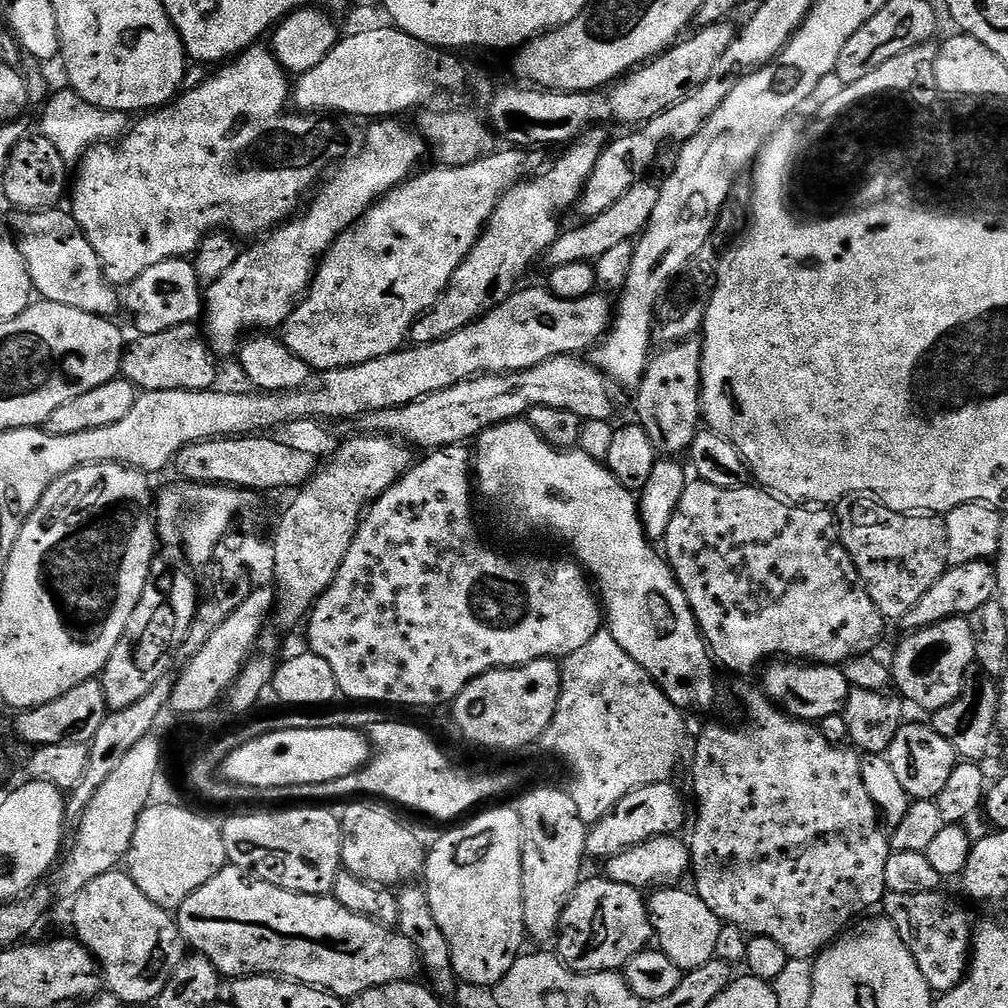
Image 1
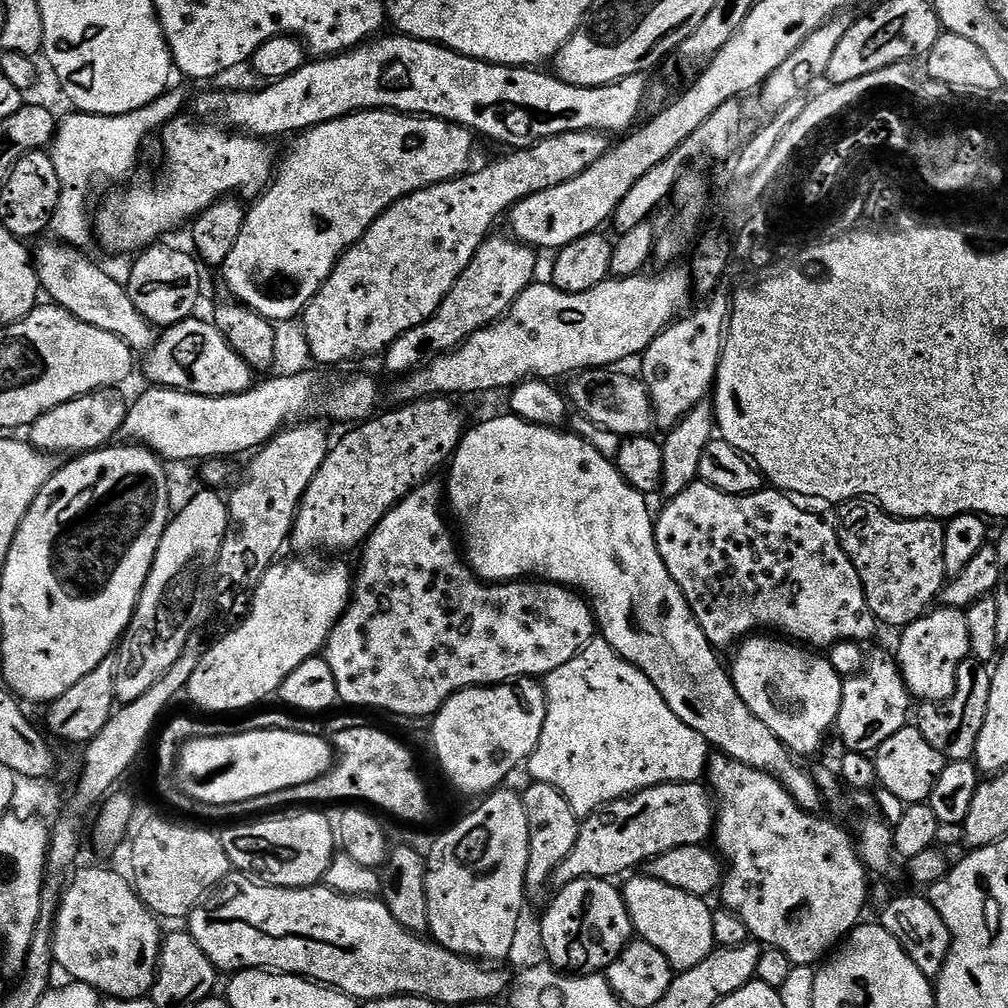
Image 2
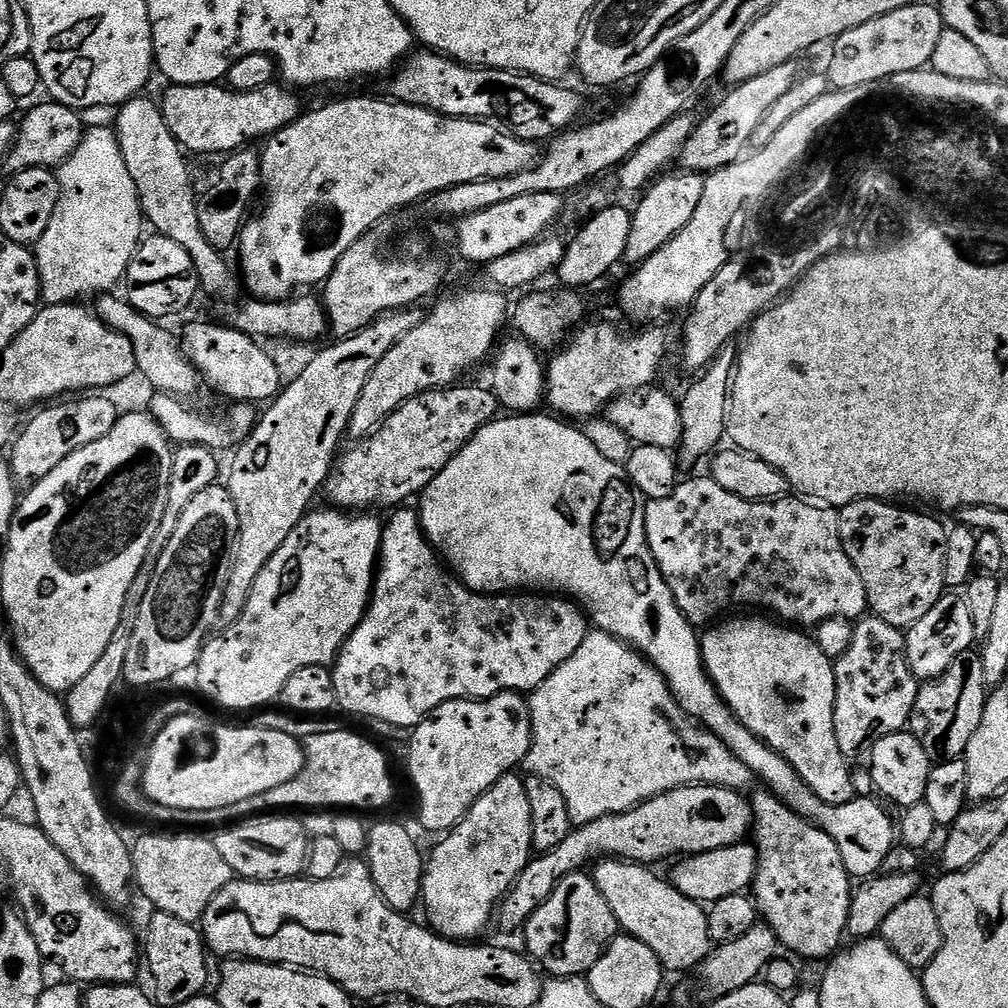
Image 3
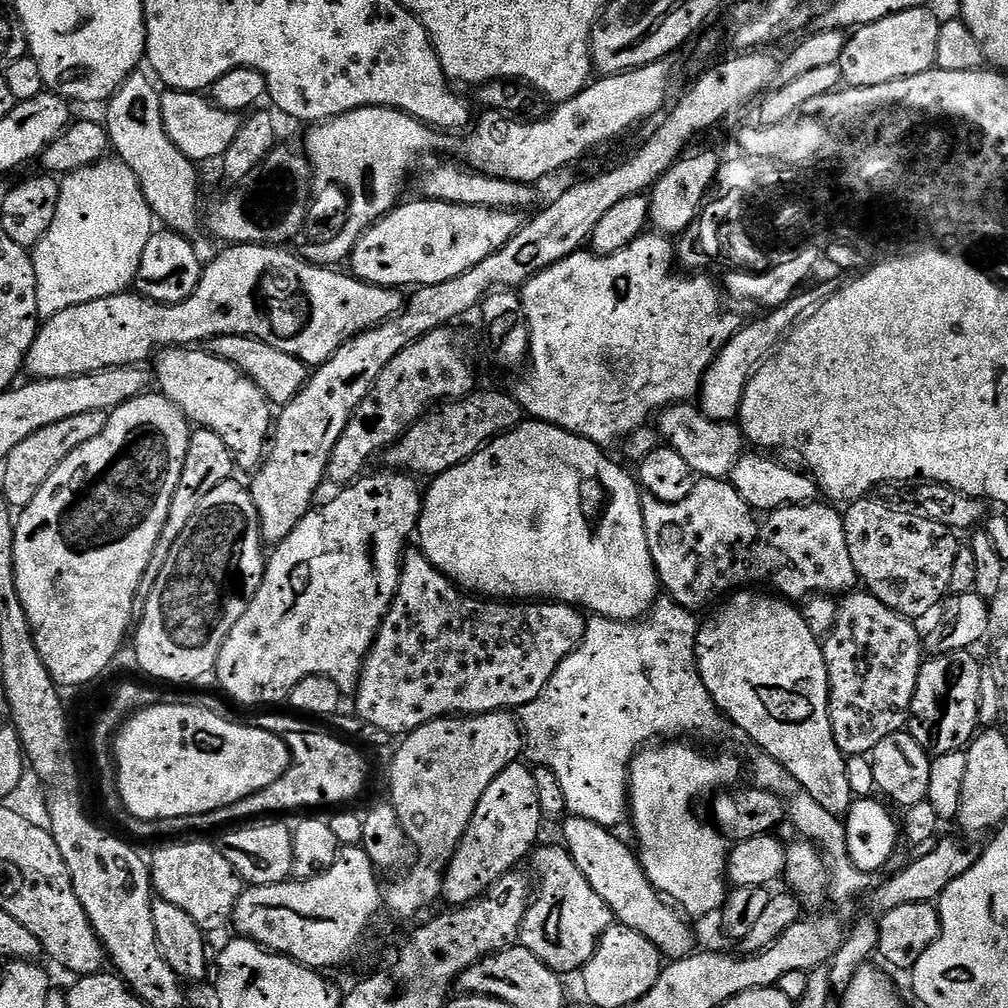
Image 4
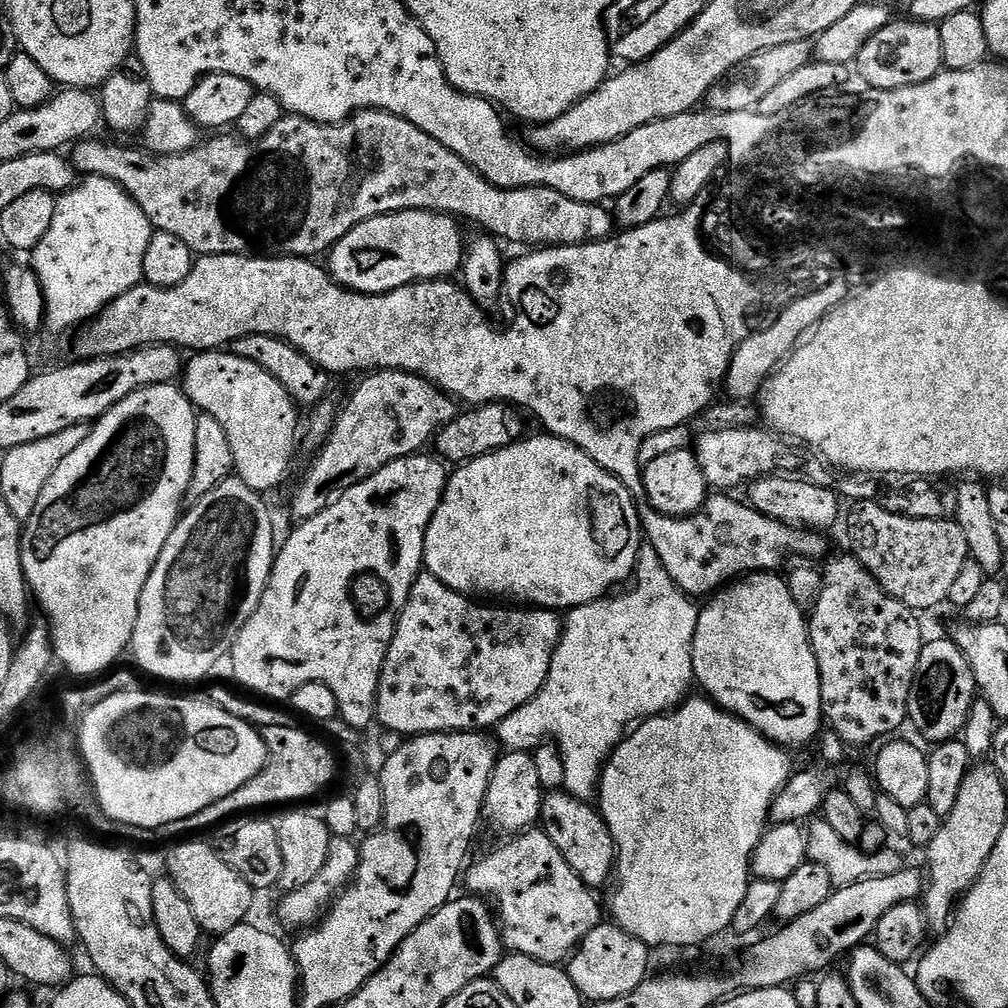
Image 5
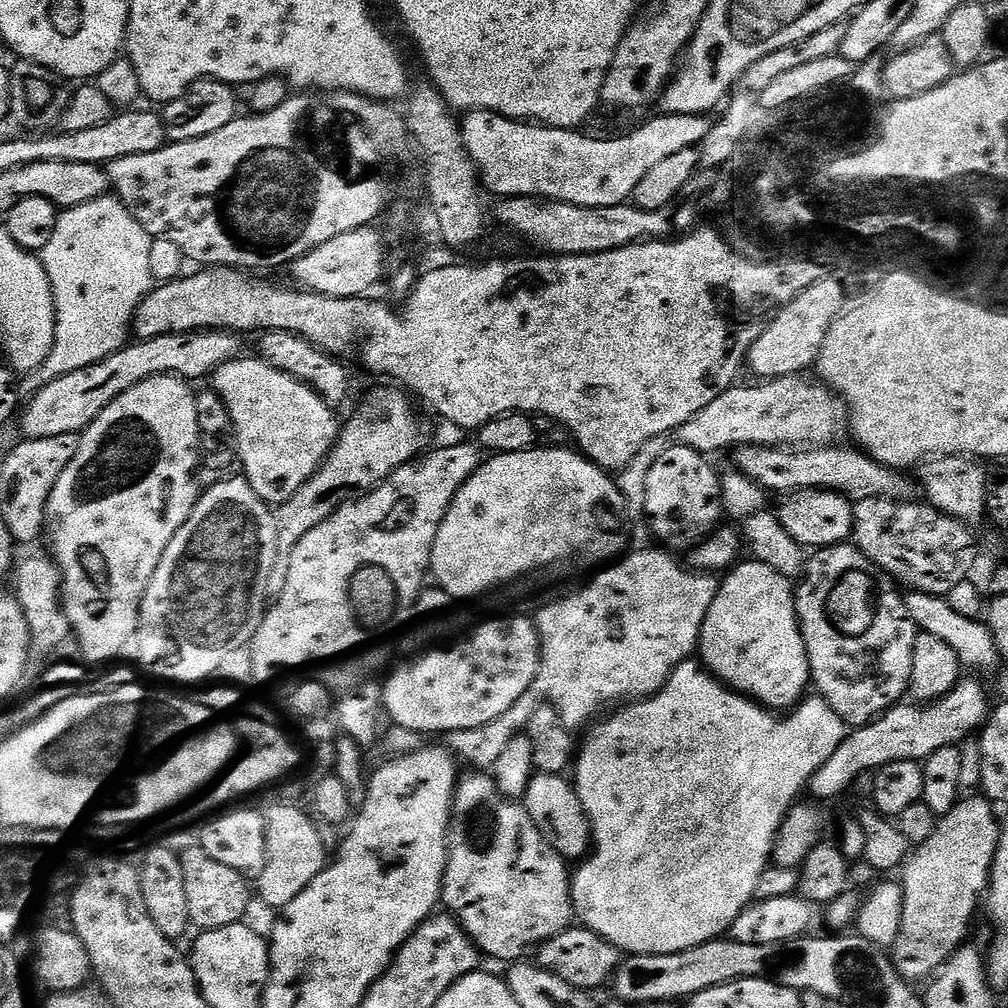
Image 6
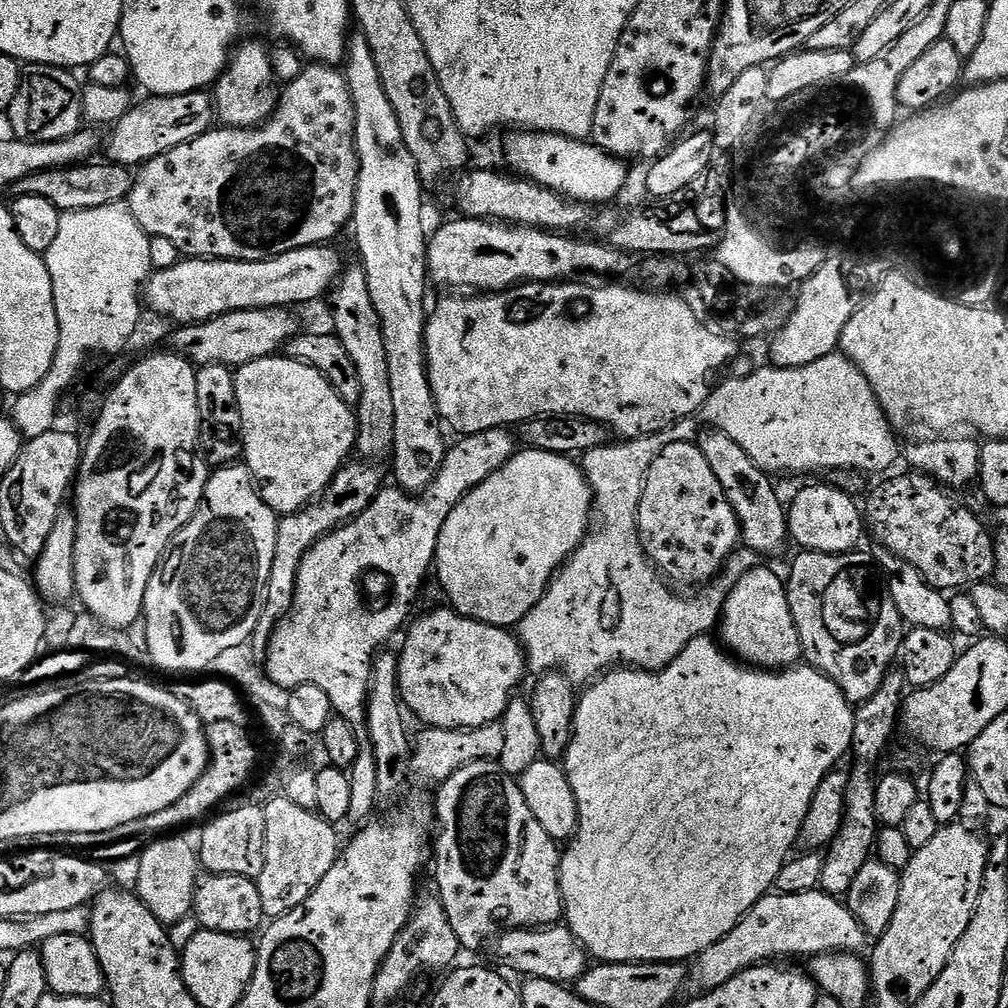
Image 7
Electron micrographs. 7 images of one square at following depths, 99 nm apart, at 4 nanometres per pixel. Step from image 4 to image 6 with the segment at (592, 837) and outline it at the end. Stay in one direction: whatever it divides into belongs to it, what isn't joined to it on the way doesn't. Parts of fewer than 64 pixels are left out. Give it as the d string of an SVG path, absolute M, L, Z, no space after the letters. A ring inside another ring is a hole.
M536 772L524 792L522 803L534 826L542 830L542 838L546 838L546 842L550 842L554 850L558 850L563 860L580 862L589 855L592 847L592 823L588 821L586 810L578 798L575 783L567 775Z

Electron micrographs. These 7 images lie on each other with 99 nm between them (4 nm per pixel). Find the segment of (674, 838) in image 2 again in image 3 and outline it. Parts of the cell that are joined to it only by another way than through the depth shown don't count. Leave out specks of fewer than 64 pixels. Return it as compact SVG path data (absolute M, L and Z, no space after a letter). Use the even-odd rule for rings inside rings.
M689 784L687 788L675 788L661 796L650 798L645 804L626 810L622 814L610 814L594 822L573 827L572 833L554 850L533 855L522 874L504 897L498 908L498 924L506 931L523 929L536 908L570 874L587 869L587 864L605 858L626 860L633 864L656 866L659 860L671 861L685 854L697 856L710 850L722 850L726 846L747 841L752 830L754 809L752 801L743 791L720 788L717 784Z

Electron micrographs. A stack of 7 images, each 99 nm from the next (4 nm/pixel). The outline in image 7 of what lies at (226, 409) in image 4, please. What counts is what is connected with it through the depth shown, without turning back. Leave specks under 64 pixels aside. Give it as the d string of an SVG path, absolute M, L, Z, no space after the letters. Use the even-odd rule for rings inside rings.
M286 354L258 358L235 369L234 375L238 410L242 410L243 463L252 471L258 481L261 498L273 512L280 516L301 512L303 508L319 501L338 470L353 455L356 446L356 413L353 405L347 404L330 386L327 378L314 370L314 366L291 360Z

